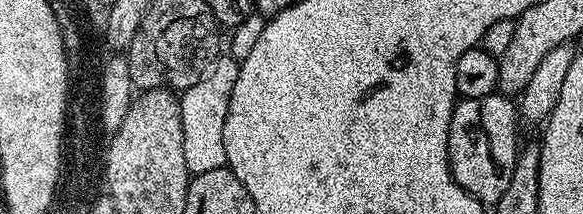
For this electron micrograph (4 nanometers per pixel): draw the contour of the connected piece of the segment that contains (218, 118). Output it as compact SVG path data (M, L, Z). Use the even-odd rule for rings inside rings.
M220 55L214 61L208 74L193 84L191 88L182 91L180 95L180 119L183 120L183 156L190 175L214 171L225 166L226 144L223 143L223 126L226 124L229 111L229 96L234 90L238 79L240 63L227 56Z

